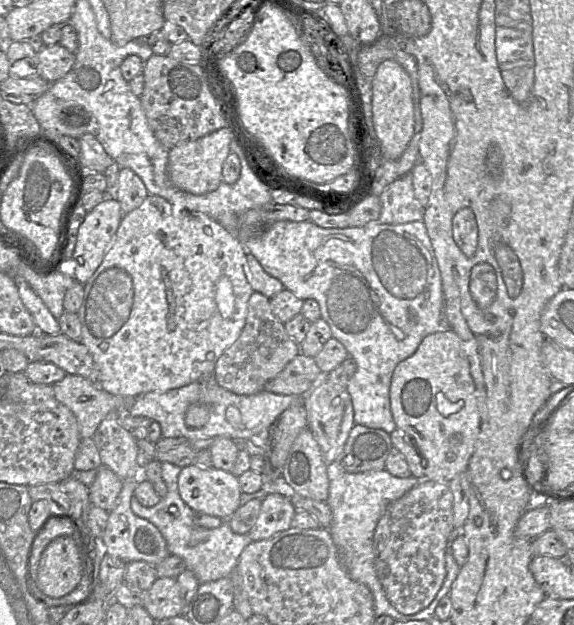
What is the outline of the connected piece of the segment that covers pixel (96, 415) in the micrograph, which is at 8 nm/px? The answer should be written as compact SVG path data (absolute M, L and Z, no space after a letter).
M66 374L52 385L55 398L75 415L81 438L92 438L110 411L128 410L134 398L104 391L82 376Z

